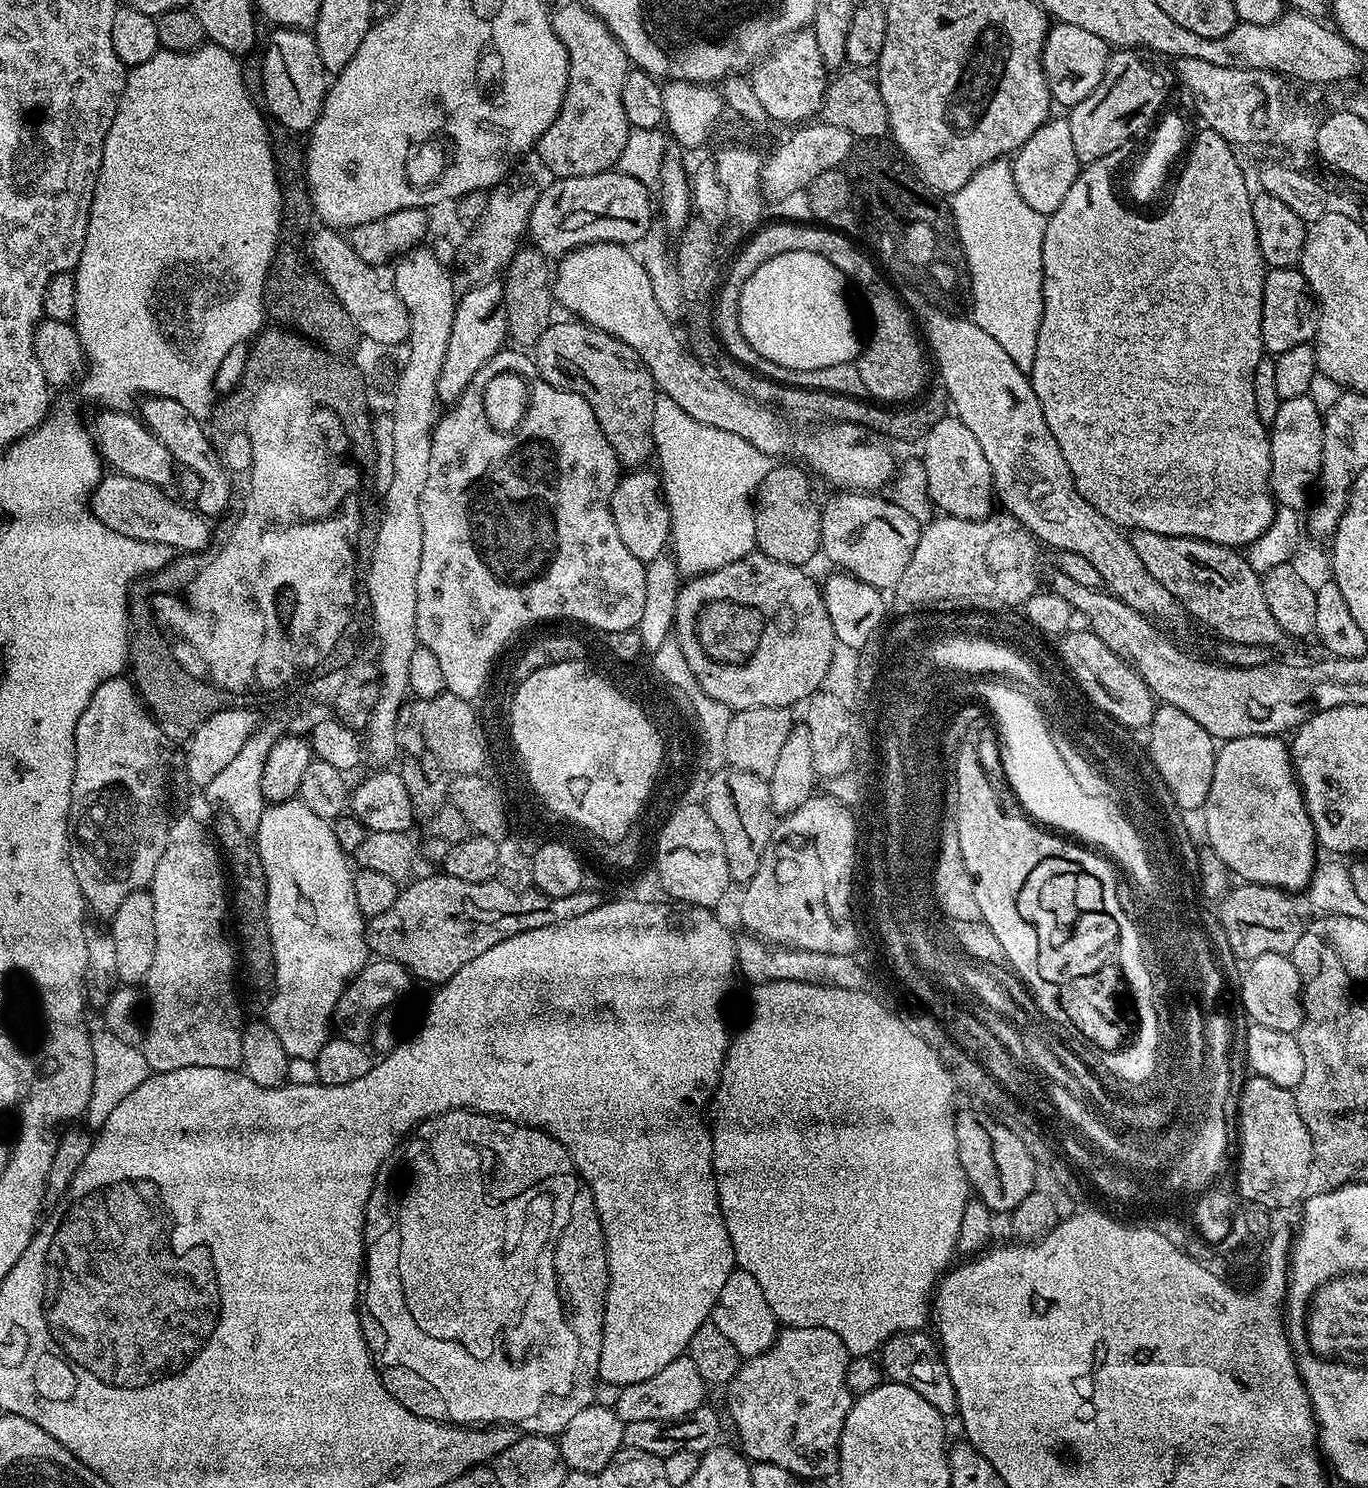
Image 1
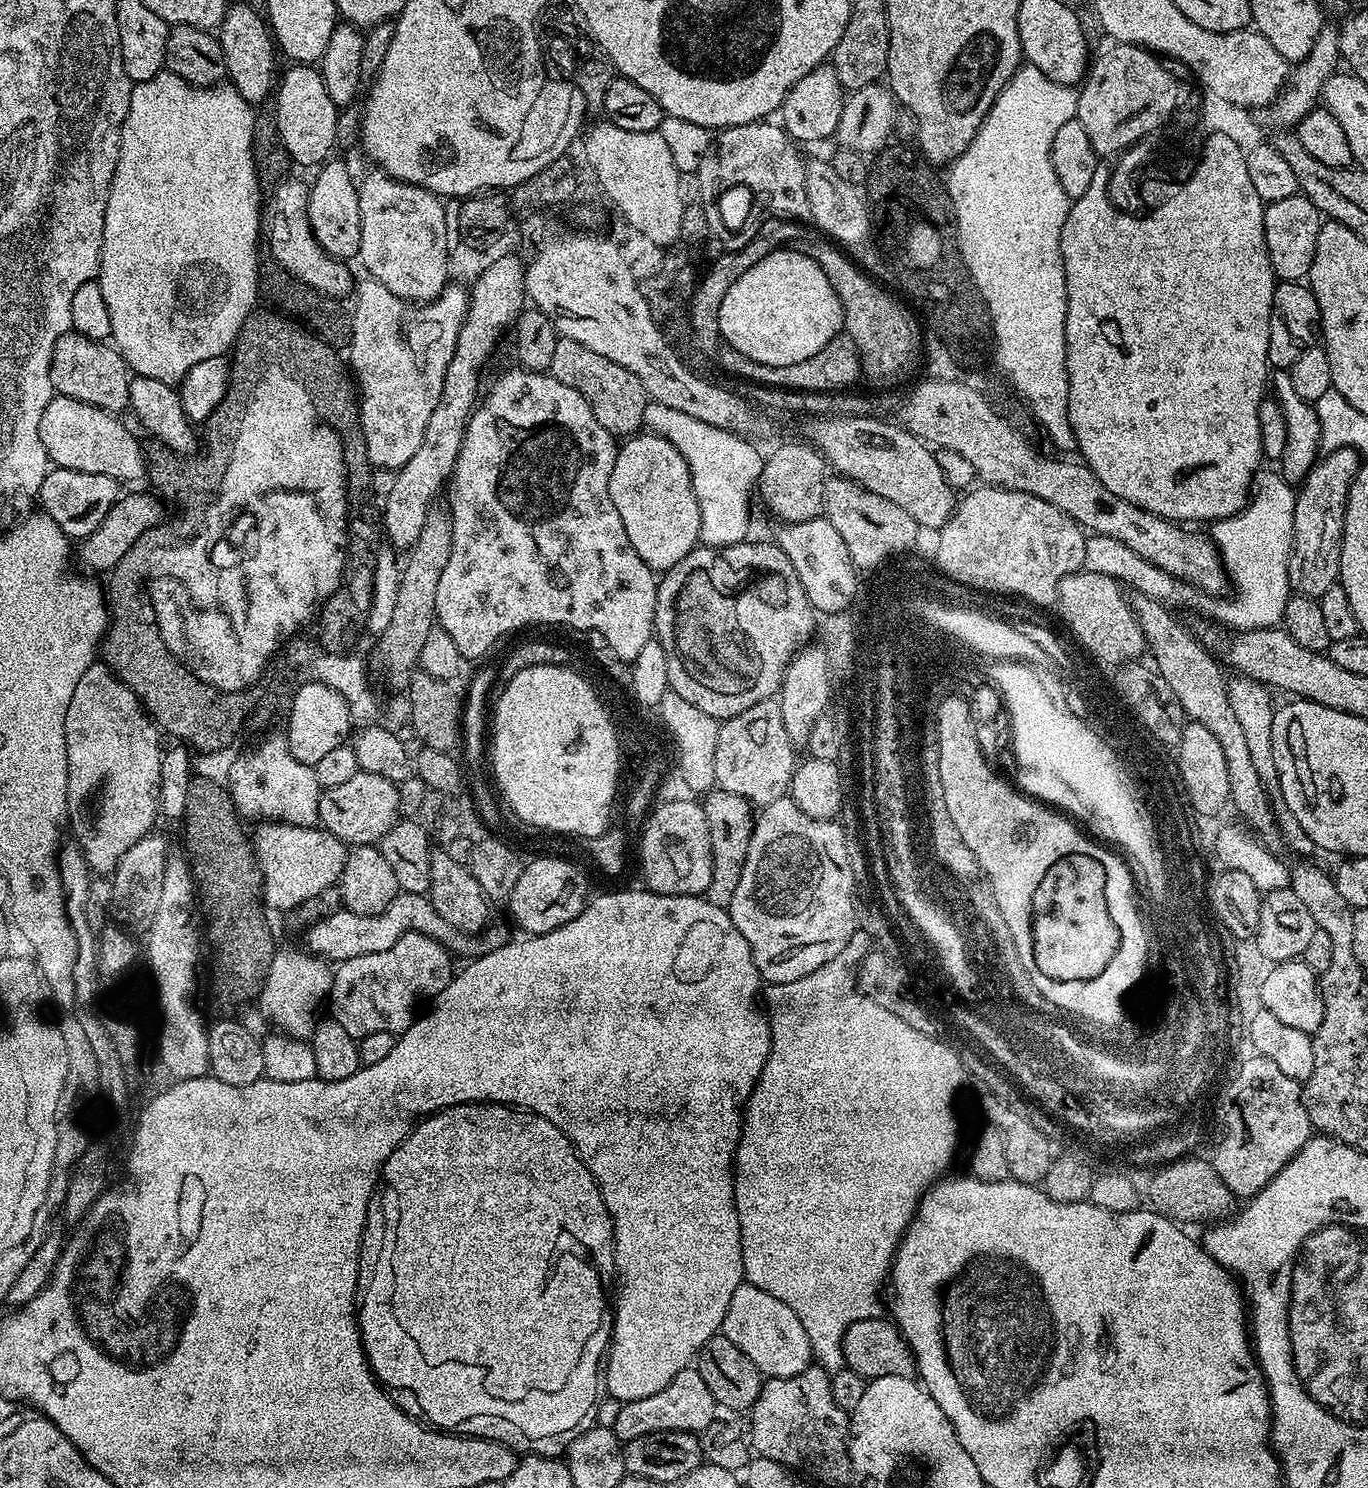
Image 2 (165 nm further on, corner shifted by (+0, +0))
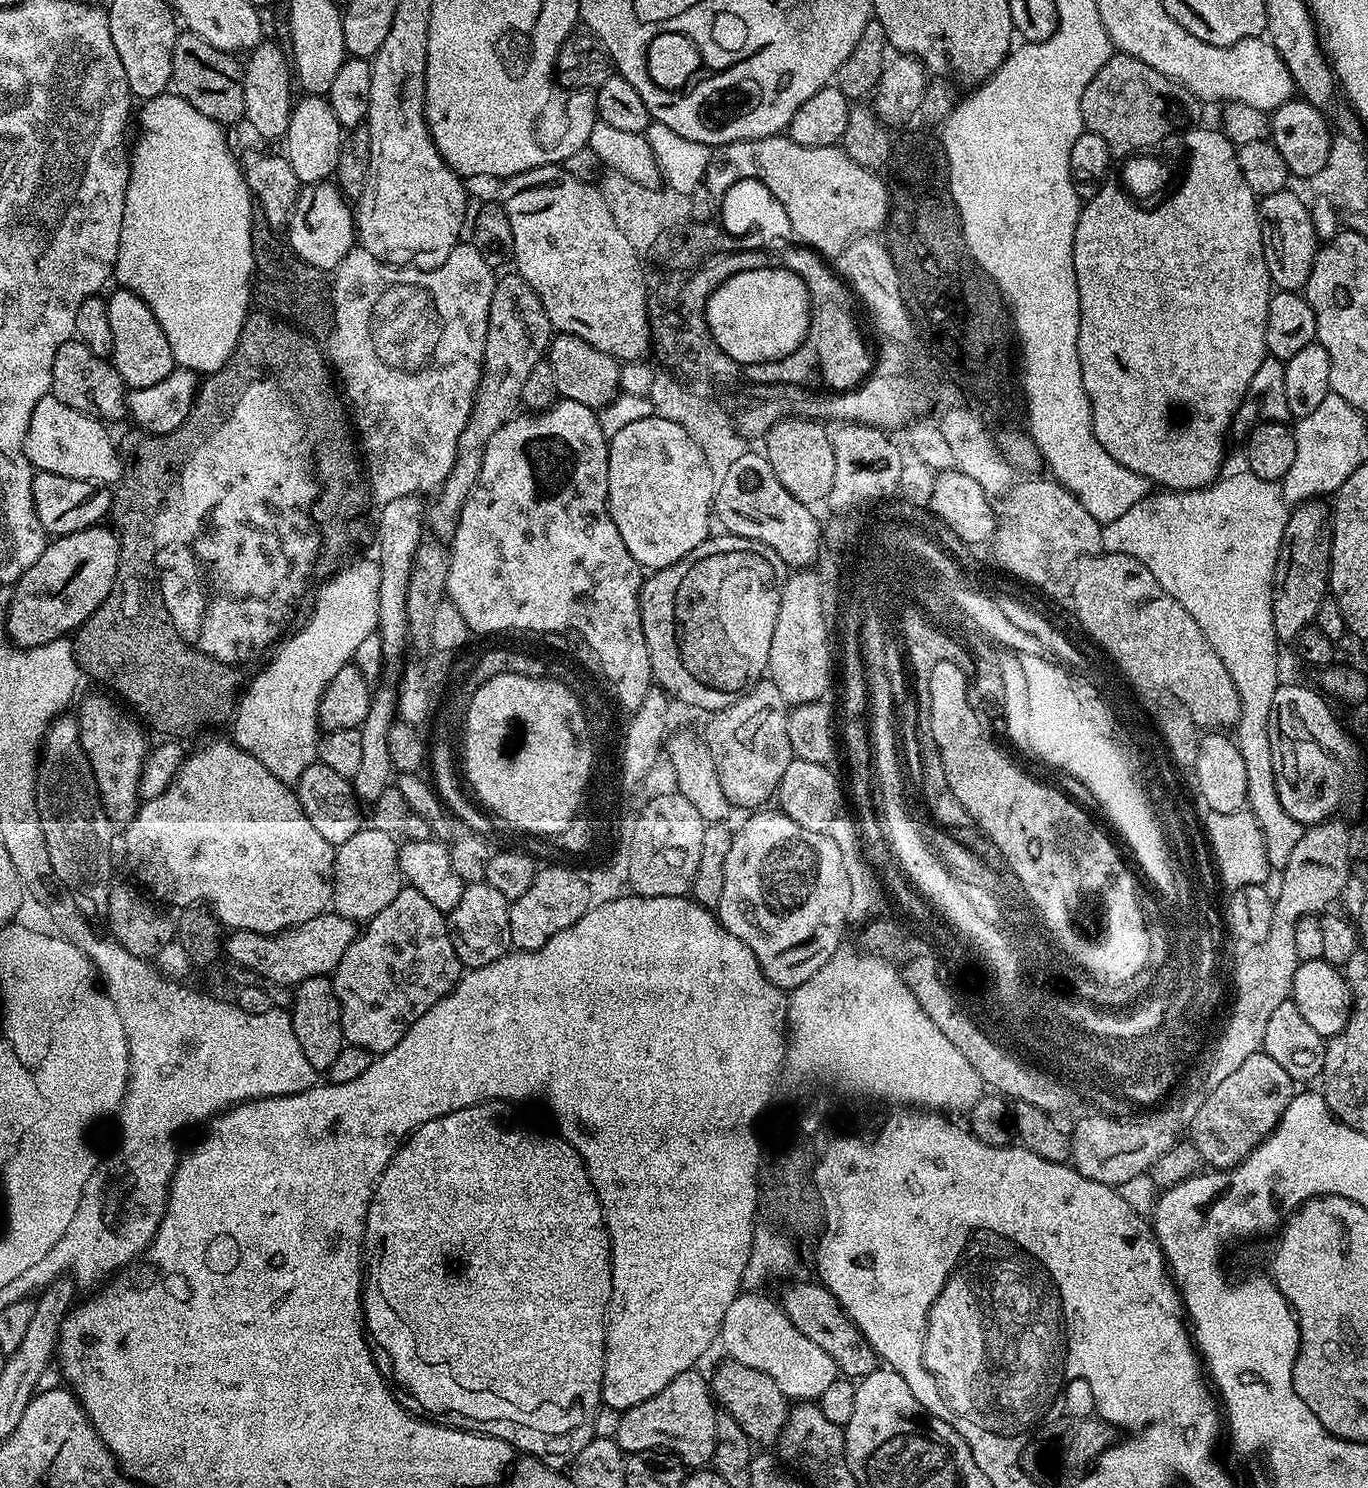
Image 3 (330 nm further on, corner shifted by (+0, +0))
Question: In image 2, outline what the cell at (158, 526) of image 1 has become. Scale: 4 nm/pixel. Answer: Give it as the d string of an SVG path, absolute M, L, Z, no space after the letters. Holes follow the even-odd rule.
M53 467L46 474L46 478L40 487L40 495L38 504L41 504L43 515L51 518L57 526L63 530L70 538L85 538L91 535L92 532L98 530L99 524L111 507L122 495L121 481L110 478L106 474L86 474L82 470L70 470L69 468Z

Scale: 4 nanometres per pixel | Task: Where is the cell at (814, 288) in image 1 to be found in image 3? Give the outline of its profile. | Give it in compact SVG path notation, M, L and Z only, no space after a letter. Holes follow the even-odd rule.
M759 268L758 270L741 271L734 274L728 281L722 282L705 306L705 321L714 342L736 360L737 364L757 364L767 360L780 360L789 356L798 345L803 342L808 333L808 291L794 274L785 268Z

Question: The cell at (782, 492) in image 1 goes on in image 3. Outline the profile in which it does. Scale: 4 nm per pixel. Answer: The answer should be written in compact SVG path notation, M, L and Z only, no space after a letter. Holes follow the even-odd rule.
M788 416L785 420L783 418L777 419L776 424L769 428L763 437L763 440L765 439L763 451L768 457L774 474L778 474L778 482L782 482L782 486L786 486L786 490L790 490L790 494L794 494L794 498L798 498L798 502L816 506L819 500L827 501L832 495L836 463L834 462L834 446L829 429L824 429L825 425L819 419L807 419L803 420L800 416Z

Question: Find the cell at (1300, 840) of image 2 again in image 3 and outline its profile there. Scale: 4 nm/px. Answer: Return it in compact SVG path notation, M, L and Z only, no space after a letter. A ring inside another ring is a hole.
M1241 470L1241 472L1234 473L1233 476L1221 475L1219 479L1206 487L1195 488L1189 492L1153 491L1151 494L1144 496L1142 502L1130 506L1130 510L1126 510L1126 514L1121 514L1116 521L1103 525L1100 530L1103 551L1126 554L1130 558L1142 562L1142 566L1146 566L1146 570L1150 570L1150 574L1154 574L1158 586L1162 586L1162 590L1166 590L1166 594L1170 594L1170 598L1178 601L1186 609L1186 614L1190 614L1190 618L1194 618L1194 622L1198 622L1198 630L1202 630L1202 634L1206 634L1206 642L1210 642L1210 646L1214 646L1214 654L1218 654L1218 658L1222 658L1222 666L1226 666L1226 670L1230 670L1230 682L1234 682L1234 690L1238 694L1238 702L1240 703L1240 716L1236 719L1234 725L1234 739L1238 746L1238 754L1242 754L1242 763L1246 766L1247 807L1250 809L1253 818L1258 822L1260 833L1264 836L1266 858L1268 859L1269 869L1272 870L1283 870L1290 858L1290 853L1294 851L1294 846L1298 846L1298 841L1302 838L1305 829L1305 825L1300 824L1294 818L1290 818L1290 814L1286 814L1286 810L1282 806L1282 798L1278 798L1278 786L1274 778L1274 754L1270 750L1270 710L1274 706L1274 694L1280 689L1282 683L1282 677L1280 677L1281 645L1276 639L1274 618L1272 617L1272 579L1276 569L1276 559L1284 541L1284 531L1286 530L1289 511L1290 504L1285 500L1281 485L1277 481L1263 480L1252 472Z

